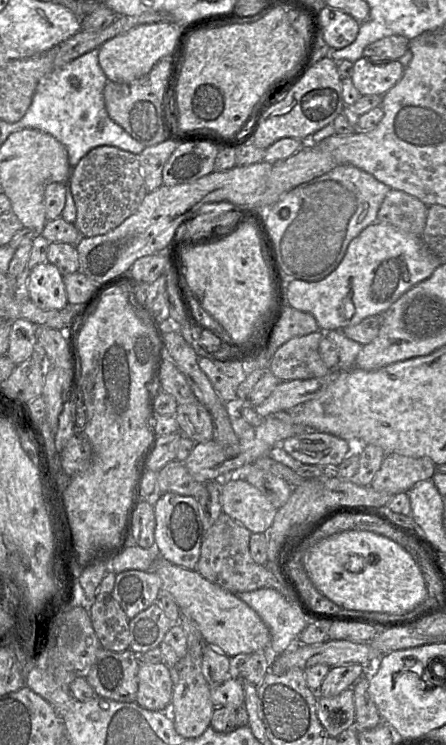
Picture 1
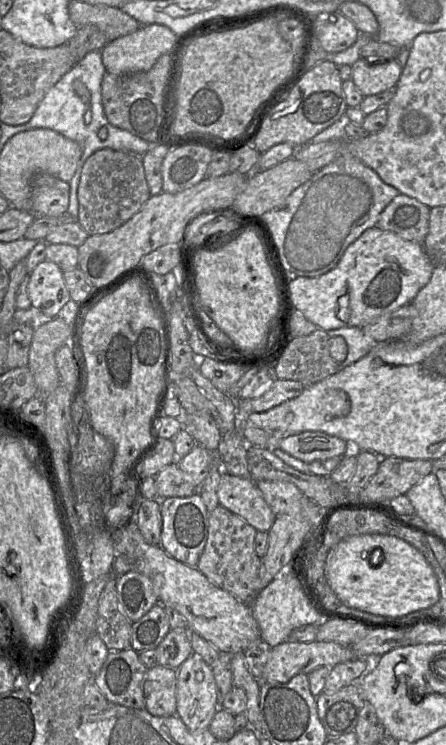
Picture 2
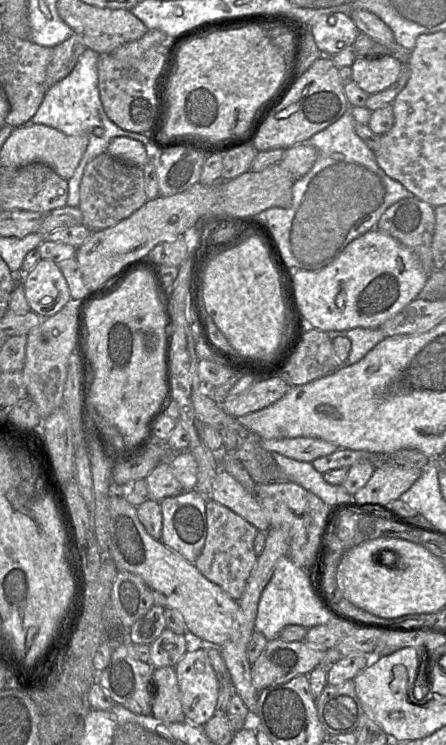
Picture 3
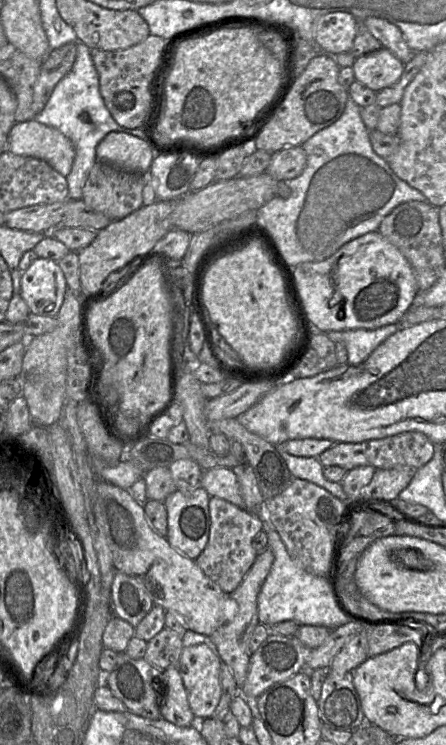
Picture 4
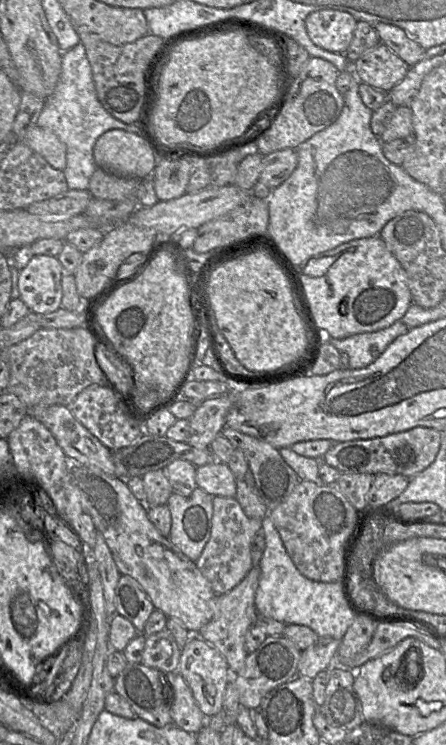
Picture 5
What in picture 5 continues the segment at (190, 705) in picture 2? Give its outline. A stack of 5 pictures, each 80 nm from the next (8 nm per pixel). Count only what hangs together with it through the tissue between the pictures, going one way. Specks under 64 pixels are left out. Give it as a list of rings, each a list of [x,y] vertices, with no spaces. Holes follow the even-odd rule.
[[[198,639],[186,642],[181,650],[178,670],[190,687],[197,705],[206,718],[210,718],[222,710],[225,689],[232,679],[232,674],[227,661],[213,645]]]

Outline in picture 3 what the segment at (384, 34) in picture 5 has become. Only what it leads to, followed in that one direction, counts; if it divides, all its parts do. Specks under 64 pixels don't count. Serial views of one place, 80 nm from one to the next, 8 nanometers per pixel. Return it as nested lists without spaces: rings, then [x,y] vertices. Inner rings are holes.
[[[355,10],[350,14],[359,32],[364,33],[388,48],[389,54],[399,59],[403,64],[411,51],[399,45],[391,28],[376,14],[367,10]]]

